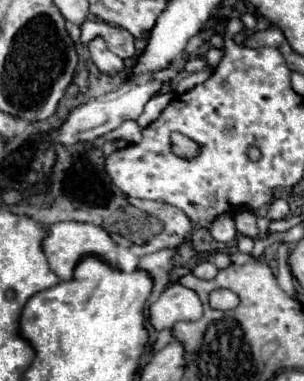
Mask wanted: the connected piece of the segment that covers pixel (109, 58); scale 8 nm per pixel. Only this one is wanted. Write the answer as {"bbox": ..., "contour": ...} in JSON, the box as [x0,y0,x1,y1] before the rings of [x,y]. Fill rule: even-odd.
{"bbox":[88,37,124,75],"contour":[[[96,37],[96,39],[92,39],[92,41],[88,43],[88,51],[90,51],[92,61],[96,63],[96,67],[98,67],[100,71],[108,73],[108,75],[118,73],[118,71],[124,67],[122,59],[120,59],[118,55],[114,55],[100,37]]]}

